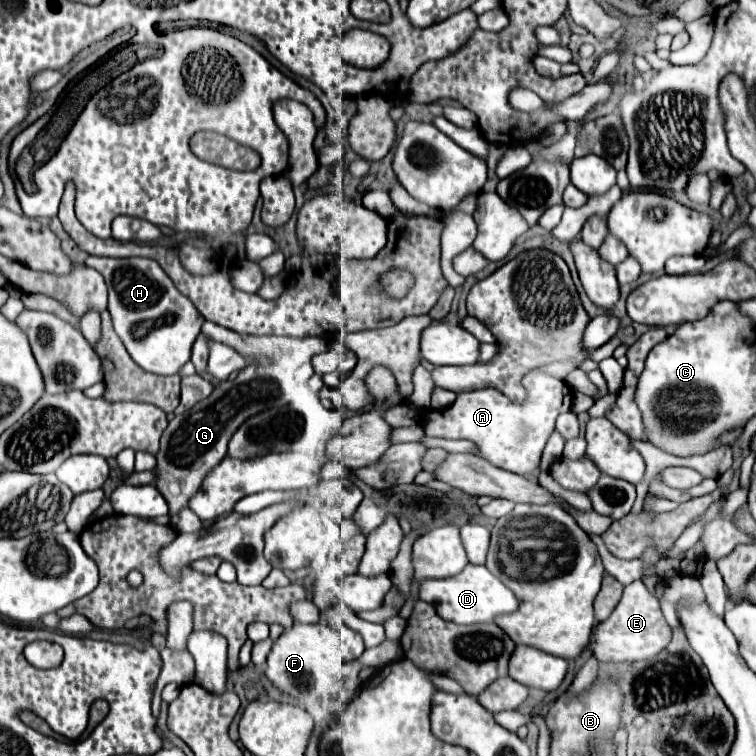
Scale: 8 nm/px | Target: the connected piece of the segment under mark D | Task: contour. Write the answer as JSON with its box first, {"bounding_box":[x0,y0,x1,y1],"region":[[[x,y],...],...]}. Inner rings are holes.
{"bounding_box":[420,565,518,625],"region":[[[466,565],[464,571],[458,573],[456,577],[424,581],[424,585],[420,585],[420,599],[434,605],[434,609],[446,621],[460,625],[492,623],[494,617],[518,609],[518,599],[514,597],[514,593],[498,577],[494,577],[484,565]]]}

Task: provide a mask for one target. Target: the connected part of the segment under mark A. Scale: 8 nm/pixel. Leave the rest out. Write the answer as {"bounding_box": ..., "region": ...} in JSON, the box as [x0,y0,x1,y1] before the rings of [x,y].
{"bounding_box":[422,371,572,475],"region":[[[542,371],[526,375],[522,379],[522,385],[528,391],[528,399],[522,403],[510,401],[498,389],[476,389],[460,393],[452,407],[422,413],[424,433],[444,439],[468,439],[476,445],[478,457],[484,457],[490,465],[496,465],[498,469],[508,469],[518,475],[530,475],[538,469],[542,451],[554,431],[556,417],[560,415],[564,399],[572,393],[572,389],[566,387],[564,381]]]}

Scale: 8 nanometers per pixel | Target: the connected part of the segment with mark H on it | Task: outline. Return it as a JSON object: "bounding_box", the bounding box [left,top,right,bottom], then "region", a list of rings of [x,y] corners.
{"bounding_box":[84,257,204,373],"region":[[[88,257],[84,263],[96,269],[108,285],[108,311],[130,357],[148,373],[178,373],[178,369],[190,361],[190,349],[200,335],[200,325],[204,323],[204,317],[200,317],[192,301],[178,293],[172,279],[152,259]]]}

